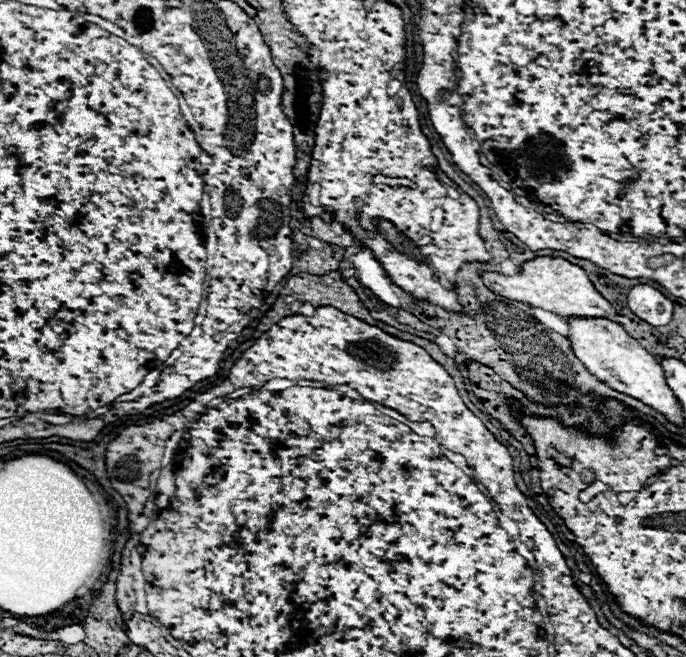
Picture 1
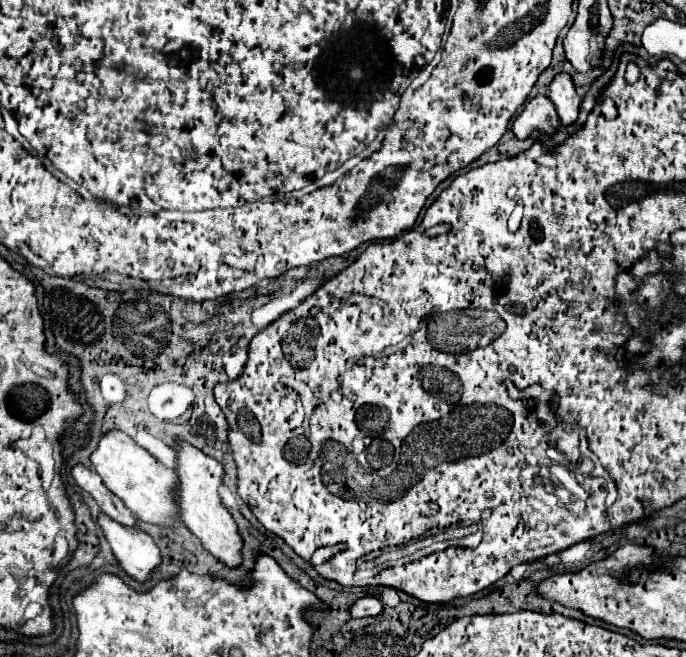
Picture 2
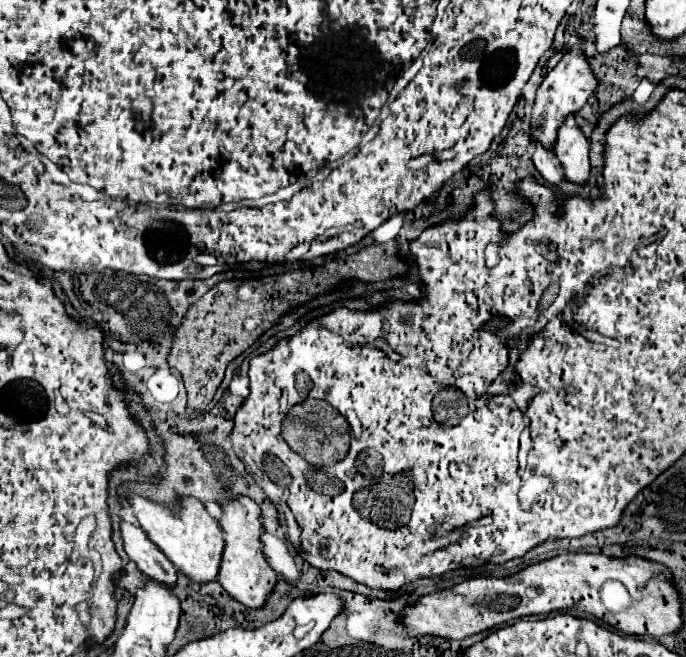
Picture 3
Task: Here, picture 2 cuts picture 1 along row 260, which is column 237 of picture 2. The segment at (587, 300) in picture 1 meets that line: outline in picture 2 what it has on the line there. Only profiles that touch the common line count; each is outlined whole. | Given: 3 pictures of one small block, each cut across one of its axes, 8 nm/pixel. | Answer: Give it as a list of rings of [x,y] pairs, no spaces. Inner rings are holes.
[[[182,444],[178,452],[178,496],[180,496],[180,518],[184,520],[186,528],[202,542],[202,546],[224,566],[238,568],[242,564],[242,536],[232,514],[224,508],[220,498],[220,486],[224,478],[224,466],[202,454],[198,448],[190,444]]]

